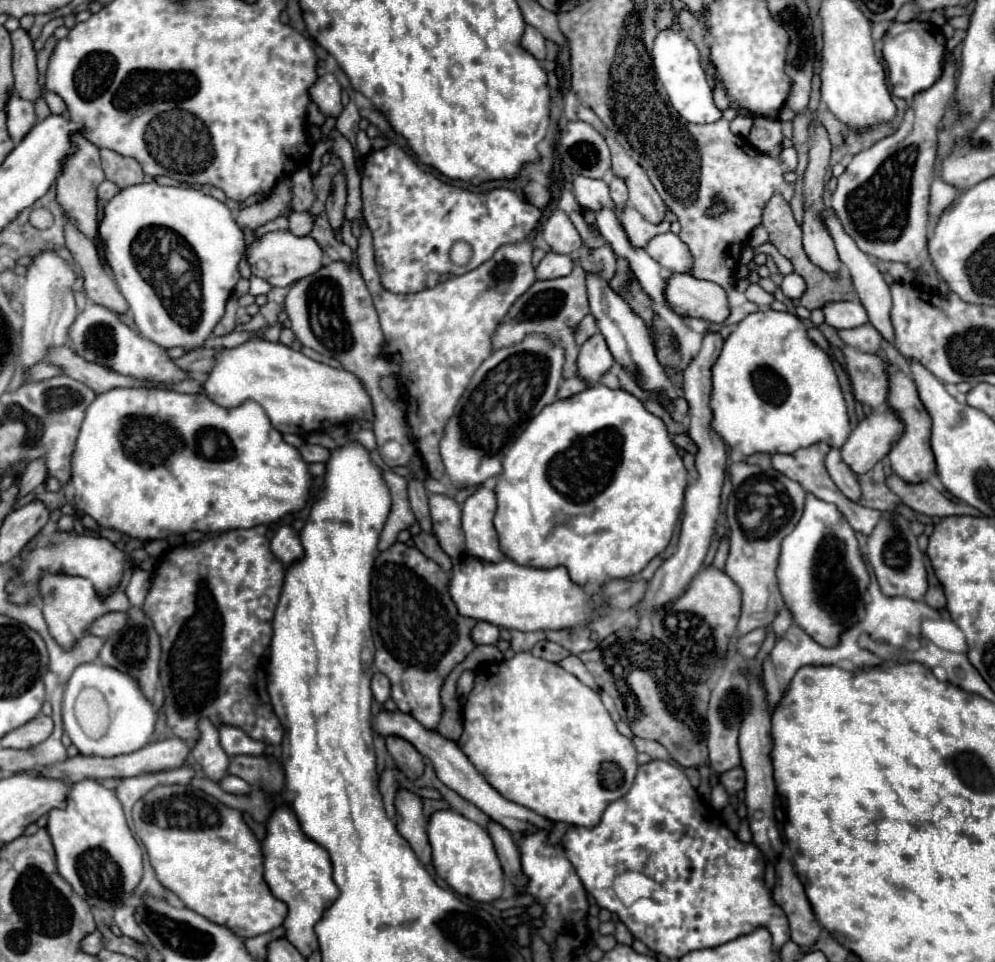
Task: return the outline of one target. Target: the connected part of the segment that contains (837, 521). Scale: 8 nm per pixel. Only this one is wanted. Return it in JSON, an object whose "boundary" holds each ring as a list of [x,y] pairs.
{"boundary":[[[807,494],[799,524],[781,542],[777,582],[793,622],[825,648],[837,646],[841,634],[865,616],[869,572],[859,552],[857,532],[835,504]]]}

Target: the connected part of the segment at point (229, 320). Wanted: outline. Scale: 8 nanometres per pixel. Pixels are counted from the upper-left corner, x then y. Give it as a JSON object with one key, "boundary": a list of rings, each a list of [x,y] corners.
{"boundary":[[[231,296],[231,298],[227,300],[225,316],[219,320],[219,324],[217,324],[215,330],[213,330],[215,336],[225,336],[225,334],[231,334],[231,332],[233,332],[233,328],[235,328],[235,324],[237,324],[237,322],[235,322],[235,318],[237,318],[237,308],[239,308],[237,298]]]}

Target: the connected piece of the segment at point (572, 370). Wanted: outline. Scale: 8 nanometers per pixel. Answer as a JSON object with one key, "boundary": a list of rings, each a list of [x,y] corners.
{"boundary":[[[575,256],[575,268],[569,276],[553,278],[553,280],[537,280],[525,294],[521,294],[511,308],[507,310],[505,318],[501,320],[499,328],[493,334],[493,348],[507,348],[517,342],[521,342],[529,334],[545,334],[551,338],[551,342],[561,342],[561,348],[565,352],[565,364],[563,364],[563,378],[571,378],[577,374],[577,354],[579,346],[575,344],[573,332],[581,318],[589,314],[589,300],[587,300],[587,286],[585,286],[585,272],[579,264],[579,258]]]}

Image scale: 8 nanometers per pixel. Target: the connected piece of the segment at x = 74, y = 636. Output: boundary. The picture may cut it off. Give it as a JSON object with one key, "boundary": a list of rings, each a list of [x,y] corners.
{"boundary":[[[43,574],[41,578],[41,610],[45,616],[45,622],[49,626],[49,634],[55,638],[55,642],[63,648],[63,650],[71,650],[77,640],[81,640],[83,636],[87,636],[89,626],[101,618],[107,612],[127,612],[131,608],[129,598],[125,596],[125,592],[117,590],[111,596],[107,596],[105,600],[99,600],[93,584],[87,578],[79,578],[79,576],[65,576],[65,574]]]}

